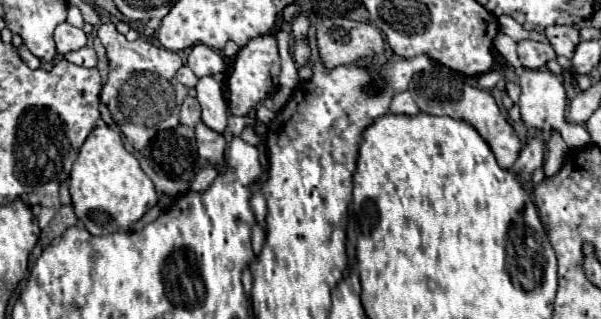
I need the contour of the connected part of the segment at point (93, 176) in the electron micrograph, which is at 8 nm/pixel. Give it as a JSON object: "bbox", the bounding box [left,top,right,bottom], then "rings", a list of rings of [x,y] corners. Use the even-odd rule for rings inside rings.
{"bbox":[70,125,158,235],"rings":[[[108,125],[96,127],[80,147],[70,173],[70,197],[76,217],[92,235],[128,229],[158,201],[156,189],[140,169],[138,159],[126,151],[122,135]]]}

